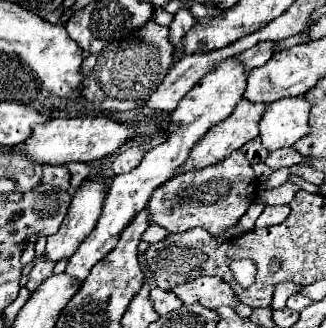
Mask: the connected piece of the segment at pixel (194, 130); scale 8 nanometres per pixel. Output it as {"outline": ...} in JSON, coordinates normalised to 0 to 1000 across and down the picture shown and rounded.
{"outline":[[[724,171],[693,177],[681,189],[663,189],[656,220],[638,220],[564,293],[564,305],[552,305],[546,329],[528,341],[528,366],[546,372],[552,384],[534,384],[534,409],[521,409],[503,439],[448,463],[442,488],[399,530],[374,530],[374,537],[350,543],[337,585],[325,591],[313,652],[301,665],[294,695],[276,707],[276,720],[245,744],[245,756],[209,793],[209,811],[202,811],[209,841],[221,841],[233,860],[264,854],[282,811],[301,805],[307,793],[319,793],[350,762],[350,750],[368,726],[368,707],[387,695],[387,683],[454,622],[466,585],[485,567],[497,567],[509,549],[521,549],[521,537],[534,530],[534,512],[546,512],[546,500],[558,500],[558,488],[571,488],[571,476],[583,470],[583,451],[595,451],[595,439],[607,439],[613,415],[626,415],[656,378],[681,372],[687,360],[699,360],[712,348],[718,323],[742,305],[742,280],[755,268],[755,238],[761,238],[761,220],[755,220],[748,195]]]}

